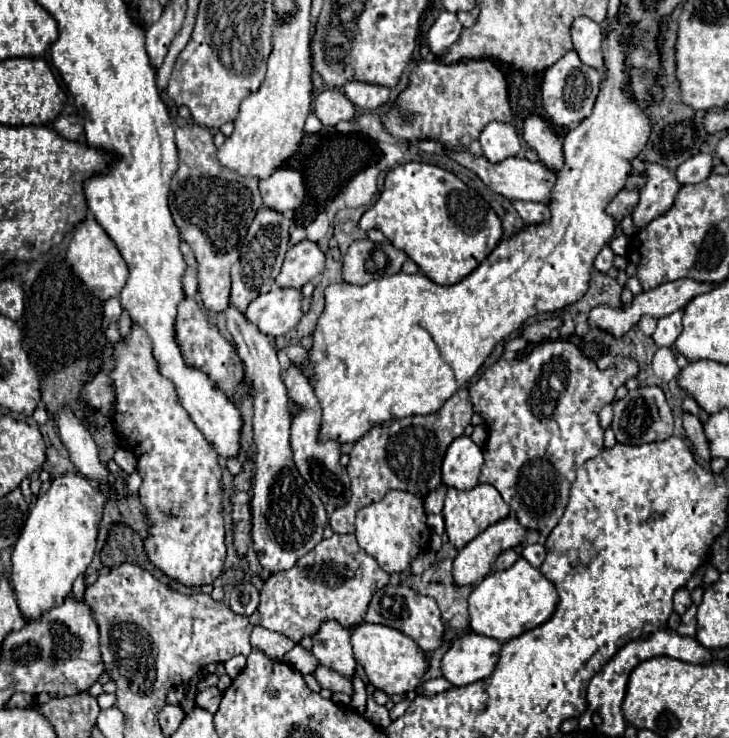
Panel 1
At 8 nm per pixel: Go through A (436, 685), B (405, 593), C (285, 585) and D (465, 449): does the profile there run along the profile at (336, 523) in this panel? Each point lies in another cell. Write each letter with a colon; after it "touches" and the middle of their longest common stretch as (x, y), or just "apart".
A: apart
B: apart
C: touches (343, 534)
D: touches (444, 456)

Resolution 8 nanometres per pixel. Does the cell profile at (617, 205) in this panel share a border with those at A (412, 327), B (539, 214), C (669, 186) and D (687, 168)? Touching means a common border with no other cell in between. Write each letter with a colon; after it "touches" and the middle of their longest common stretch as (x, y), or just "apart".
A: touches (610, 203)
B: apart
C: touches (638, 201)
D: apart

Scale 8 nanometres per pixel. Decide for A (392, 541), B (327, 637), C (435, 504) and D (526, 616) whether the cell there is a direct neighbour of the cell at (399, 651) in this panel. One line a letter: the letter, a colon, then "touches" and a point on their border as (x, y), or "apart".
A: apart
B: touches (351, 646)
C: apart
D: apart

